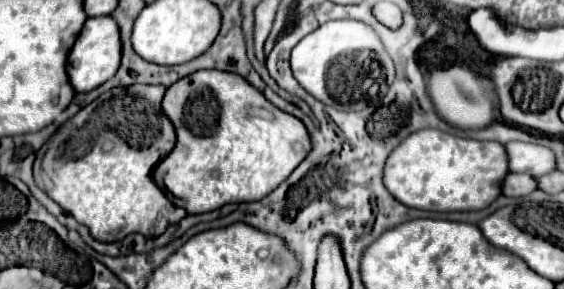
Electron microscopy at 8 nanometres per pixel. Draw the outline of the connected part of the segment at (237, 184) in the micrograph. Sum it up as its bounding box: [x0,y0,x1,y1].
[155,70,311,214]

